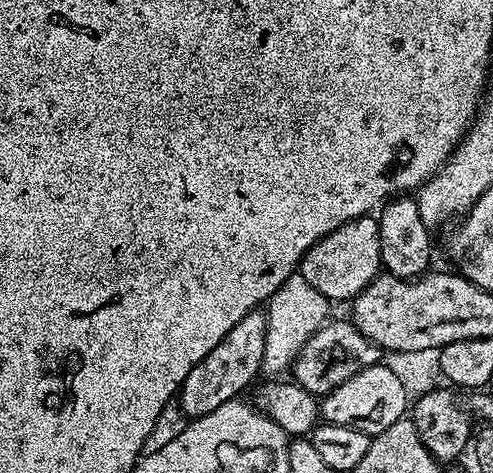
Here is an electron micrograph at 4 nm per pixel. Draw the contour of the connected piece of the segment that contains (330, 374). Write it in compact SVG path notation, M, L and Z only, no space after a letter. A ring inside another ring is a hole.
M333 319L326 322L325 326L304 344L299 356L293 359L291 375L297 385L303 387L304 390L322 397L367 366L378 364L382 356L383 351L359 332L350 320Z

